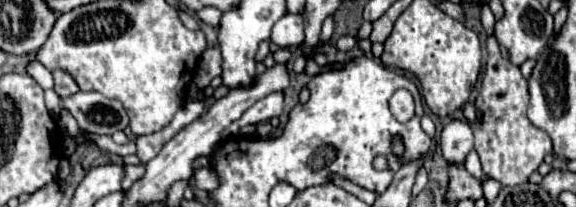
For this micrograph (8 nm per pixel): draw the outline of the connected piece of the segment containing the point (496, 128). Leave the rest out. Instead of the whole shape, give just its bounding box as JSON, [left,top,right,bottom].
[471,37,551,185]

